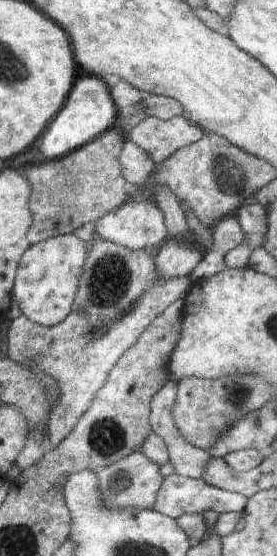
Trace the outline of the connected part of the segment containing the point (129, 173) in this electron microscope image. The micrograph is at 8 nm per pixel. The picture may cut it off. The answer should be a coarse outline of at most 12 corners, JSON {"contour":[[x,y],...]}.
{"contour":[[125,139],[120,154],[124,179],[143,187],[156,164],[148,152]]}

